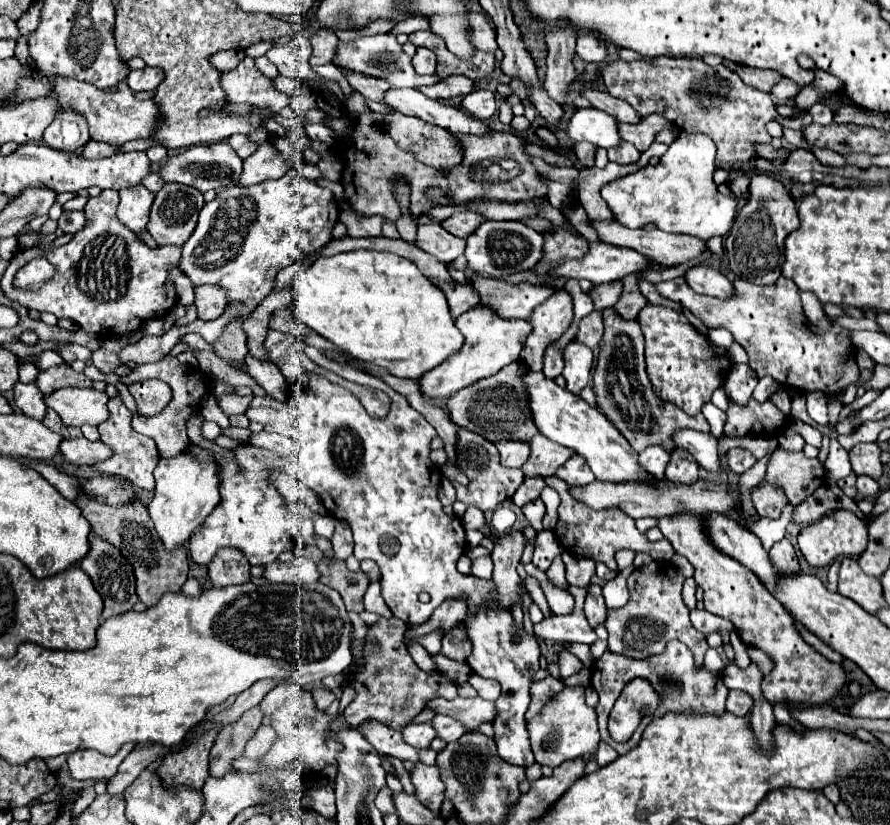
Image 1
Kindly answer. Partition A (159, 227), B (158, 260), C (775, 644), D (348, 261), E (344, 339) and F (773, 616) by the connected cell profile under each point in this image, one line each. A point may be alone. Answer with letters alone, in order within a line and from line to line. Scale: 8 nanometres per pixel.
A
B
C F
D E

